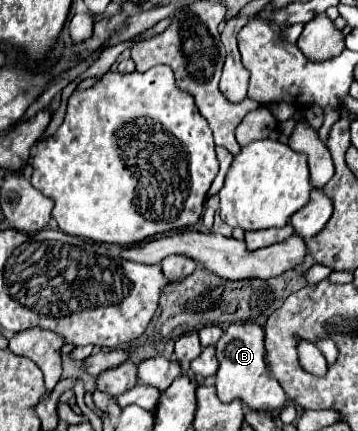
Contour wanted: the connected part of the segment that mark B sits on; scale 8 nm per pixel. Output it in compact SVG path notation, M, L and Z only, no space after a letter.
M231 324L221 340L217 342L217 394L223 402L231 402L235 398L243 398L243 402L253 408L269 408L279 410L285 406L287 396L281 384L269 376L267 362L265 362L265 330L261 324Z

